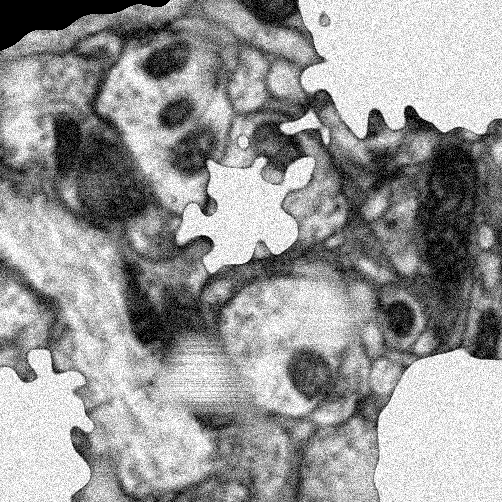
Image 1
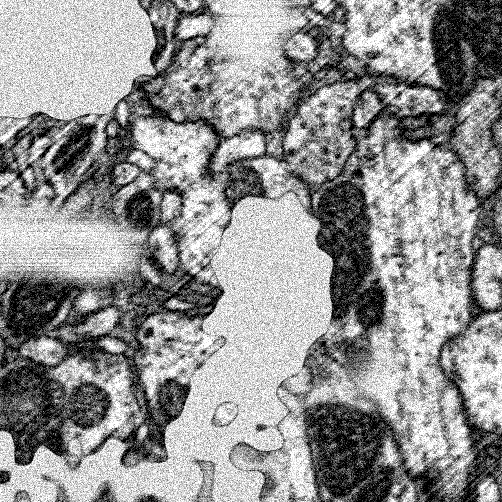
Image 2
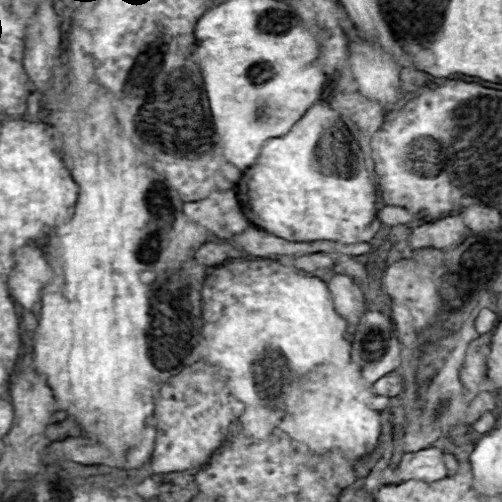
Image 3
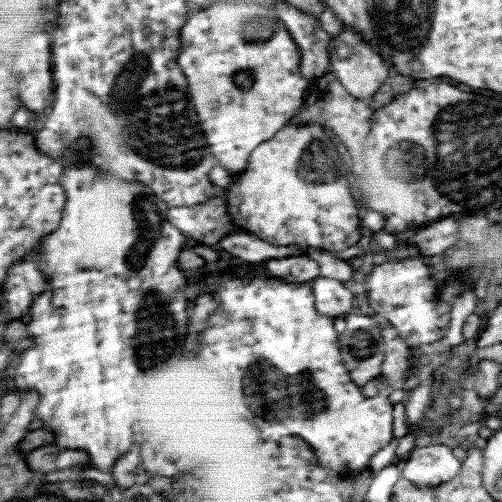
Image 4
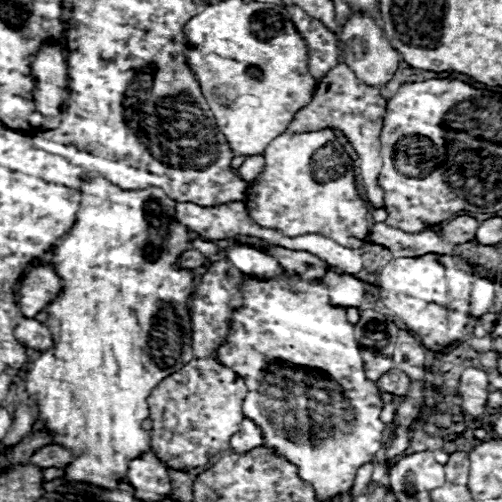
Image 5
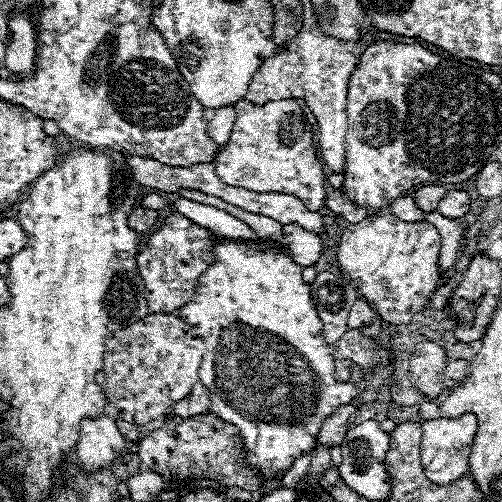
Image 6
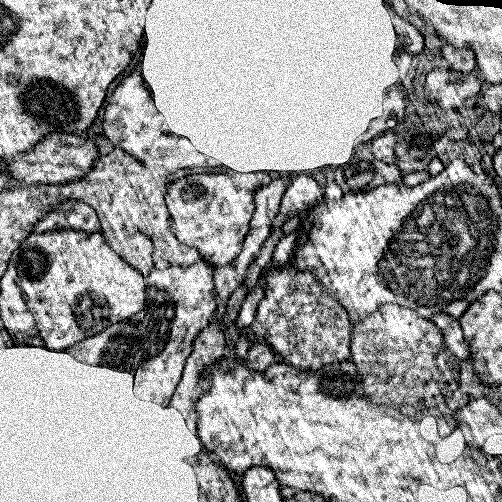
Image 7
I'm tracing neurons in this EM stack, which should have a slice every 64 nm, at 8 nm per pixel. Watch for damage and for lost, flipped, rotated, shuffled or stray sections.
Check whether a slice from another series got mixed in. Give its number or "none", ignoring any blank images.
none

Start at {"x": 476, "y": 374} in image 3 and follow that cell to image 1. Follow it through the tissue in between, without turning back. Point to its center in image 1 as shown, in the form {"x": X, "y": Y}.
{"x": 489, "y": 266}

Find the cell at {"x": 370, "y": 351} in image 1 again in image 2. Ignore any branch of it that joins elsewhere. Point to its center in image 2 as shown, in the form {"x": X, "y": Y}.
{"x": 170, "y": 203}

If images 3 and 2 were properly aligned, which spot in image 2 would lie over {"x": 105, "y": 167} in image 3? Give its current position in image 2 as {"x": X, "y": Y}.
{"x": 412, "y": 384}

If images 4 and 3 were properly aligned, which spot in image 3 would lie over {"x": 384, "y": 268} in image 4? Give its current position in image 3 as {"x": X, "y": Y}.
{"x": 397, "y": 263}

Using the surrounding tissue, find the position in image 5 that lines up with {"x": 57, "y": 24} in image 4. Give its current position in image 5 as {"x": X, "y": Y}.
{"x": 70, "y": 19}

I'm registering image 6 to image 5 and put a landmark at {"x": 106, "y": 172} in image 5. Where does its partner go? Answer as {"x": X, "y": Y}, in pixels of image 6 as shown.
{"x": 71, "y": 123}

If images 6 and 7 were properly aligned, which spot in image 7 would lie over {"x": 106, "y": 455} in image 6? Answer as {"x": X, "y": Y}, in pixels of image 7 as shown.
{"x": 485, "y": 419}

